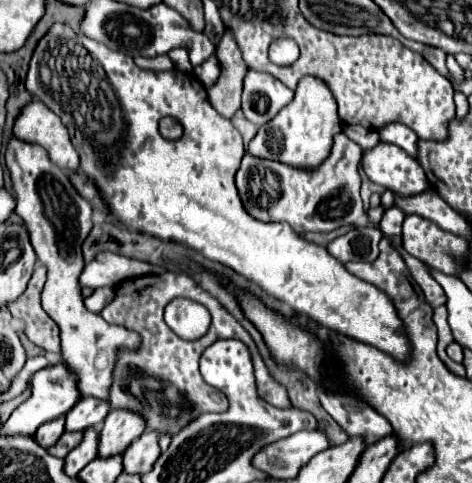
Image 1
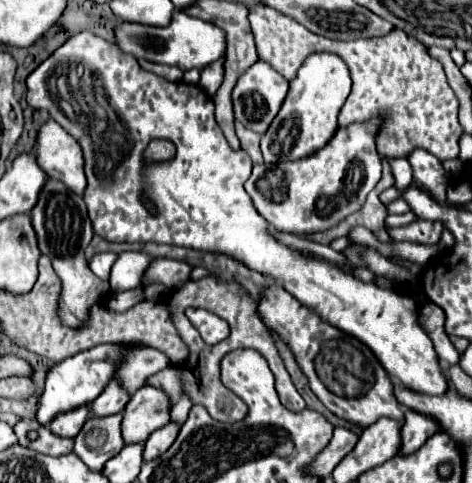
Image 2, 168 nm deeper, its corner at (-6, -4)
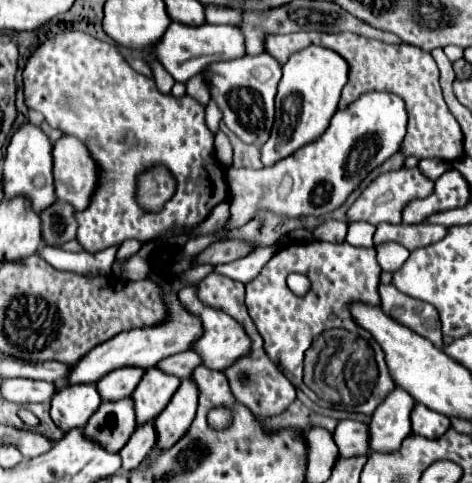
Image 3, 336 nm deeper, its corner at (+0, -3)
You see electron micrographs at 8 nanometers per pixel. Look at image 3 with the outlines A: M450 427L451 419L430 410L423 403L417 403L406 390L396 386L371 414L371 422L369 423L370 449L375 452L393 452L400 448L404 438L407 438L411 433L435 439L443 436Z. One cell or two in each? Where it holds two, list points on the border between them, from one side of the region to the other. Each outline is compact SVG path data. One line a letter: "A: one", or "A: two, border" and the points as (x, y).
A: two, border (417, 403), (410, 412), (412, 432)

